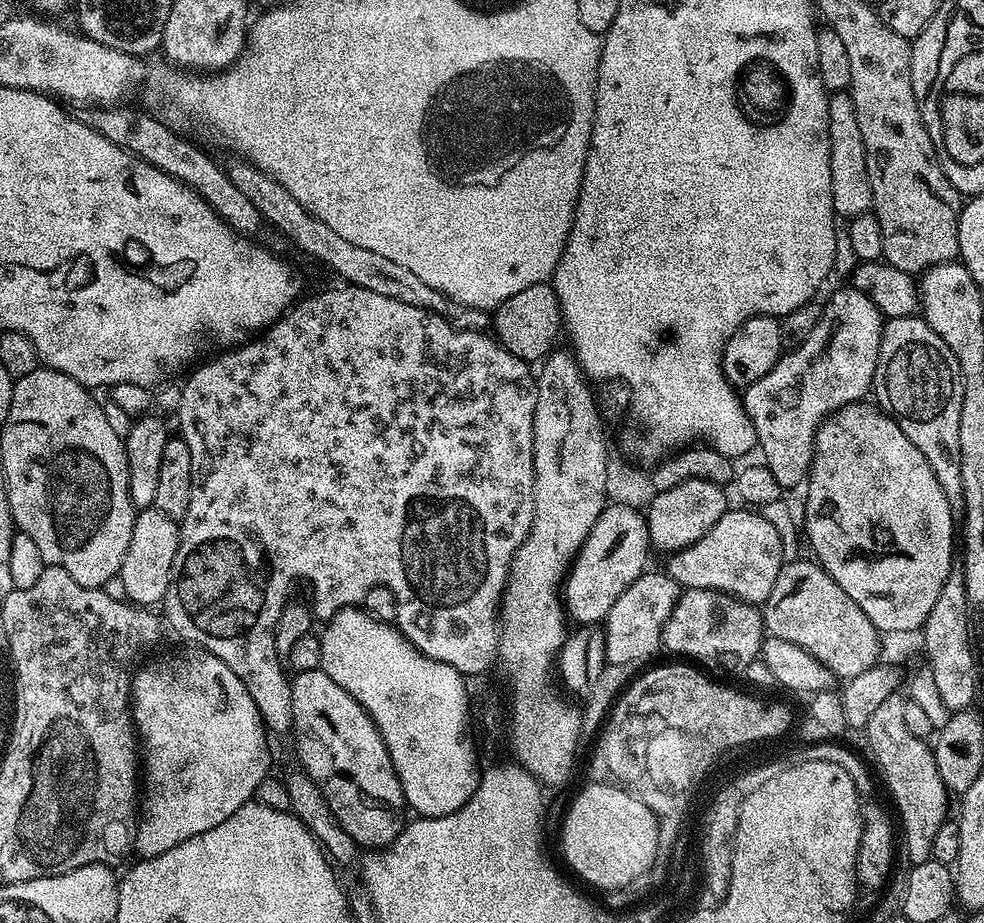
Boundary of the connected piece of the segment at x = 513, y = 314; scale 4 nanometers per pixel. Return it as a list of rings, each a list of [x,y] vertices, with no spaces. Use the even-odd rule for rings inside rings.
[[[551,283],[526,286],[526,290],[514,294],[514,298],[506,298],[506,302],[494,309],[494,328],[495,324],[495,339],[510,354],[529,362],[543,361],[557,347],[556,339],[562,336],[560,303]]]

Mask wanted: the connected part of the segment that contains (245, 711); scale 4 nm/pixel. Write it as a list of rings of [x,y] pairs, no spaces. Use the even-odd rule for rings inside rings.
[[[193,647],[188,651],[192,652],[180,652],[177,656],[164,656],[161,660],[150,661],[149,664],[141,663],[135,669],[132,677],[132,695],[130,697],[132,723],[138,733],[139,743],[142,745],[142,807],[139,809],[136,821],[134,848],[144,858],[166,854],[166,850],[174,850],[174,846],[178,846],[198,834],[206,834],[206,830],[214,830],[214,826],[226,822],[226,818],[230,818],[230,814],[234,814],[234,810],[249,803],[256,796],[259,784],[270,775],[270,769],[268,769],[268,739],[270,736],[265,729],[264,719],[260,716],[254,698],[250,698],[250,694],[238,678],[238,674],[234,674],[234,670],[230,670],[230,666],[226,666],[226,662],[222,662],[222,658],[205,652],[203,648]]]

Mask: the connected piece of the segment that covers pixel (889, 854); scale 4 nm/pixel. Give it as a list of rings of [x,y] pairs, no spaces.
[[[828,742],[824,746],[812,745],[806,752],[809,760],[823,760],[824,762],[834,762],[838,766],[842,766],[842,770],[846,770],[846,774],[850,774],[850,778],[854,782],[857,794],[860,795],[862,801],[862,819],[864,821],[864,829],[862,830],[862,838],[858,846],[858,858],[856,859],[856,883],[861,889],[864,888],[868,892],[879,893],[891,881],[894,875],[892,863],[896,860],[896,848],[898,852],[898,836],[892,833],[892,824],[894,828],[894,820],[887,816],[880,809],[880,804],[876,801],[876,788],[872,785],[872,776],[868,773],[868,768],[851,752],[848,748],[843,748],[840,742]]]

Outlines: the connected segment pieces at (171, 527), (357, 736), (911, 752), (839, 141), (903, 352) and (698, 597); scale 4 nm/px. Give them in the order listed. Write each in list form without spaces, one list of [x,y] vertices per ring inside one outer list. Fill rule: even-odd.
[[[154,506],[137,511],[134,530],[130,534],[130,546],[126,546],[126,558],[122,558],[119,575],[131,603],[156,606],[163,601],[170,586],[170,574],[174,566],[174,554],[178,554],[179,541],[180,526],[177,521],[162,514]]]
[[[321,668],[295,673],[291,677],[292,685],[292,726],[296,736],[296,752],[300,755],[299,767],[322,791],[326,802],[338,818],[340,825],[350,834],[350,838],[364,850],[387,848],[398,838],[406,823],[406,805],[402,782],[396,773],[396,767],[386,742],[375,724],[359,702],[350,695],[330,674]]]
[[[894,694],[870,714],[866,735],[868,744],[872,747],[872,756],[892,791],[892,800],[900,811],[898,824],[904,827],[902,832],[902,848],[908,851],[909,865],[926,862],[932,855],[934,834],[938,834],[938,826],[949,819],[948,799],[950,793],[942,782],[936,765],[936,753],[930,747],[927,739],[910,734],[904,720],[902,706],[905,697]]]
[[[847,91],[833,92],[830,96],[830,168],[832,170],[832,207],[837,217],[861,216],[873,207],[872,187],[868,173],[868,151],[858,126],[858,114]]]
[[[919,315],[906,318],[891,318],[885,323],[882,342],[878,350],[874,396],[882,405],[883,411],[891,416],[892,421],[910,438],[918,450],[922,450],[922,458],[930,462],[930,470],[938,480],[949,500],[960,500],[962,478],[960,477],[960,447],[958,446],[958,418],[962,418],[962,374],[958,366],[958,358],[950,354],[950,346],[942,342],[934,330]]]
[[[686,588],[681,591],[666,622],[662,644],[665,649],[677,652],[680,655],[677,657],[699,662],[701,665],[713,664],[716,668],[739,673],[750,661],[761,655],[765,639],[764,618],[757,605],[747,604],[737,596],[731,596],[729,592]]]

